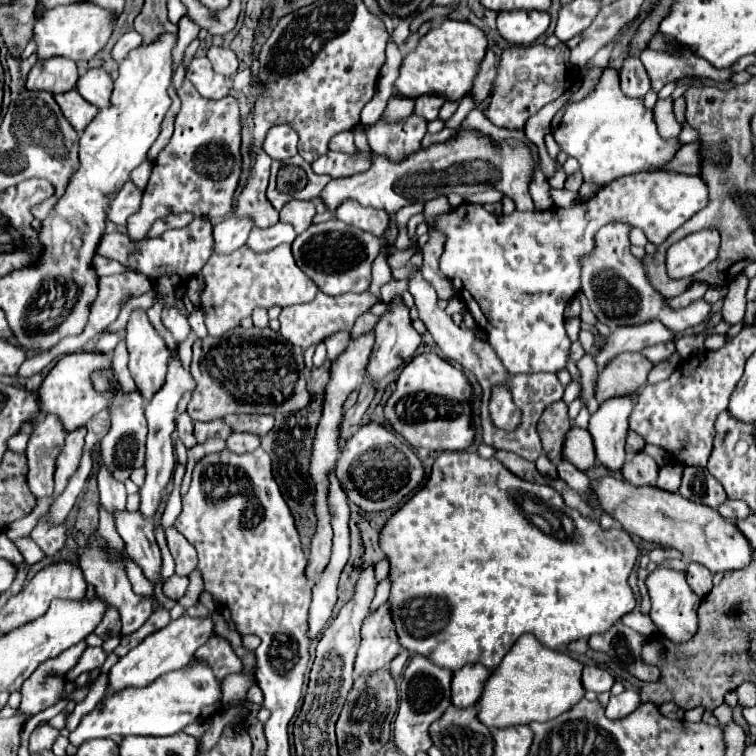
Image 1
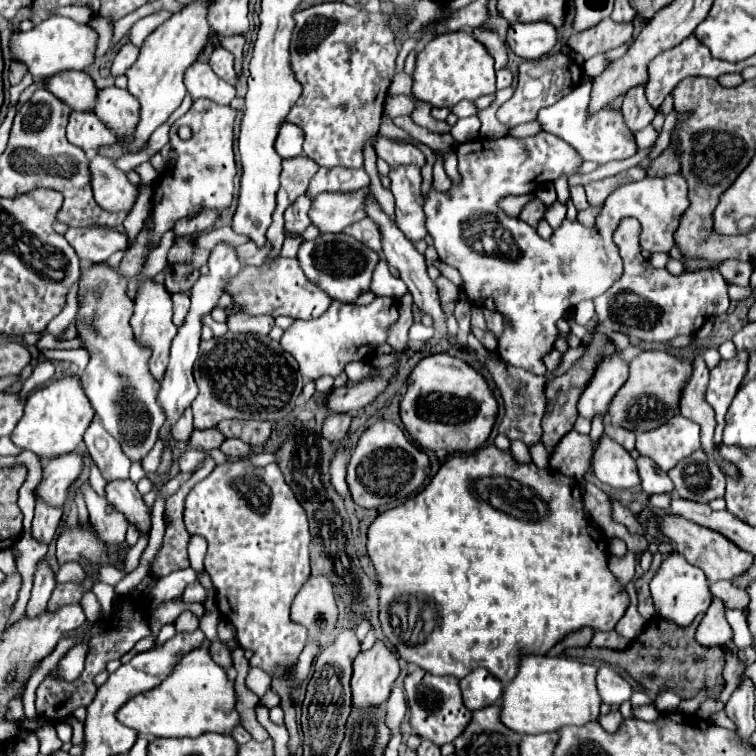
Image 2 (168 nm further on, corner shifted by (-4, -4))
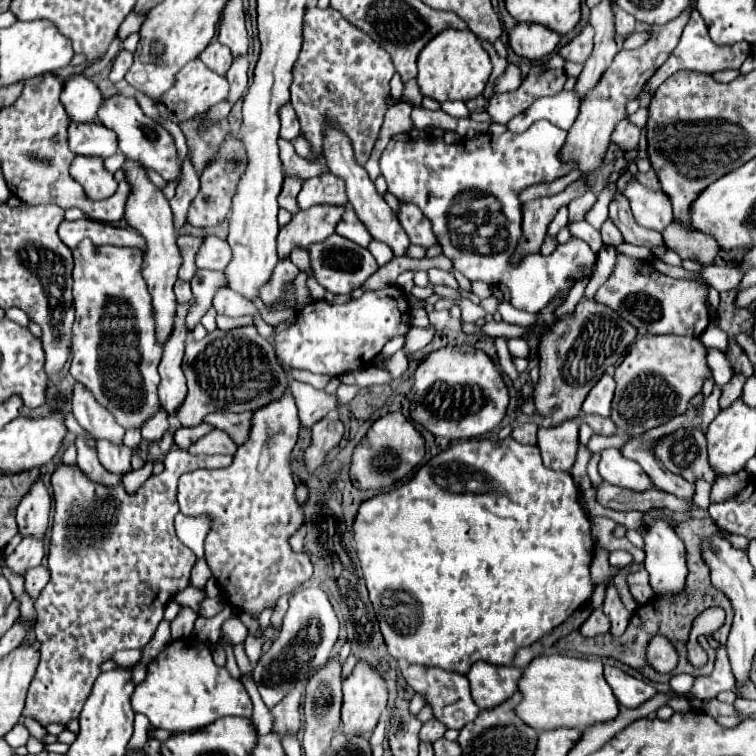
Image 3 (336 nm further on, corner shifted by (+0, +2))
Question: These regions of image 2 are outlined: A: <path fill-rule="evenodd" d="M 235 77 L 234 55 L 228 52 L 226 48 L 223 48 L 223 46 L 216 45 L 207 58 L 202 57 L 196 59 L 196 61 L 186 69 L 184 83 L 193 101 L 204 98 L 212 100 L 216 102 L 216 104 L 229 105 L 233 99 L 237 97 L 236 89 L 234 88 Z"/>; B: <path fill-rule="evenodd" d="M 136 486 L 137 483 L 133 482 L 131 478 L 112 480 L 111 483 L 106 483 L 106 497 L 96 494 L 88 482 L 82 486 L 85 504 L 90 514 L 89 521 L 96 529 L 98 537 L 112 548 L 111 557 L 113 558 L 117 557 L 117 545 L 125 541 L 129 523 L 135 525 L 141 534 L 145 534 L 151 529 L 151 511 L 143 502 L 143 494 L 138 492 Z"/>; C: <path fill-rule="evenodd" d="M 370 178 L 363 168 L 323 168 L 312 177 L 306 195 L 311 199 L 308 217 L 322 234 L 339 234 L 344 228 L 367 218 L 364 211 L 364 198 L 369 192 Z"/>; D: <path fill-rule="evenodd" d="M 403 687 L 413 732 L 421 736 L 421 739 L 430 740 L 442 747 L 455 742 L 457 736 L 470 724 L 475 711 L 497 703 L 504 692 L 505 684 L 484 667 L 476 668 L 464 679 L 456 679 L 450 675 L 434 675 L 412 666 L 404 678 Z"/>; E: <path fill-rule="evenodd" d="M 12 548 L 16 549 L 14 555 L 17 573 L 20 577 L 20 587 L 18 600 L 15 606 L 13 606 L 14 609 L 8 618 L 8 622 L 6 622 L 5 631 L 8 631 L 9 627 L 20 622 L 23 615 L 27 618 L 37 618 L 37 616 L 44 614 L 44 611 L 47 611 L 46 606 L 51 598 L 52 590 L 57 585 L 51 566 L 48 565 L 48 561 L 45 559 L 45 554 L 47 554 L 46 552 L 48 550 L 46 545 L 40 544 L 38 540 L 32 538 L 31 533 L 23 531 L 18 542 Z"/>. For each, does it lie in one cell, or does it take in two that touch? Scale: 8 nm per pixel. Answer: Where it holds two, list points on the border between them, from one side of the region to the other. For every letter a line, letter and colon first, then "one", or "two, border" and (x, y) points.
A: two, border (207, 57), (207, 63), (211, 69), (225, 81), (233, 83)
B: two, border (105, 497), (117, 509), (129, 522)
C: two, border (368, 187), (349, 192), (322, 191), (311, 199)
D: two, border (459, 679), (458, 684), (462, 702), (472, 713)
E: two, border (44, 557), (37, 562), (30, 595), (24, 610), (25, 614)

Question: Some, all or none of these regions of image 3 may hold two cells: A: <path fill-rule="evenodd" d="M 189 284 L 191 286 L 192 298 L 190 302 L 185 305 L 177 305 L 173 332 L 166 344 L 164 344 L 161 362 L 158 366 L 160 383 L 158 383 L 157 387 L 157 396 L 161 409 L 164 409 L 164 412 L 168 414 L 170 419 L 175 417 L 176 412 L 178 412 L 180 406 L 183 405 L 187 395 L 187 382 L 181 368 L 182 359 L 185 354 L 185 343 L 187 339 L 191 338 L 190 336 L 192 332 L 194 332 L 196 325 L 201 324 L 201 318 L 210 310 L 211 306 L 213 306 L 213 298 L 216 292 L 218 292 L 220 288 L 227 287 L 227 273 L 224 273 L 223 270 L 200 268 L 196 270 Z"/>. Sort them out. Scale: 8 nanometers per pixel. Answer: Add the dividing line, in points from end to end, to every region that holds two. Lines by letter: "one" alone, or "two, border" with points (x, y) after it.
A: two, border (189, 303), (188, 309), (184, 314), (184, 327), (190, 335)

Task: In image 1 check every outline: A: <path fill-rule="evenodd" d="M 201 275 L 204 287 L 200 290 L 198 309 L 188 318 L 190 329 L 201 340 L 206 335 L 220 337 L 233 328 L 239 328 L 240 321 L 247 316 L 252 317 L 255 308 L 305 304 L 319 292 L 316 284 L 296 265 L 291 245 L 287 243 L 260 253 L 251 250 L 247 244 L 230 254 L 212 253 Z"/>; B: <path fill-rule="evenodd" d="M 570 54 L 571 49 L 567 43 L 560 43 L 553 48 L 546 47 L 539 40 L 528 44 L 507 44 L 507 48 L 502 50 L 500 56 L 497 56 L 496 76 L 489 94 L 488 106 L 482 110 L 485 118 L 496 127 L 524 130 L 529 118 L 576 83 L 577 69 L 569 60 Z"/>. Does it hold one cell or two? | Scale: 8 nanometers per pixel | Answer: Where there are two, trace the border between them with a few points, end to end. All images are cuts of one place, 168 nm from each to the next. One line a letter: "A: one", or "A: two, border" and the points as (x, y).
A: two, border (199, 307), (203, 313), (203, 321), (208, 334)
B: one

